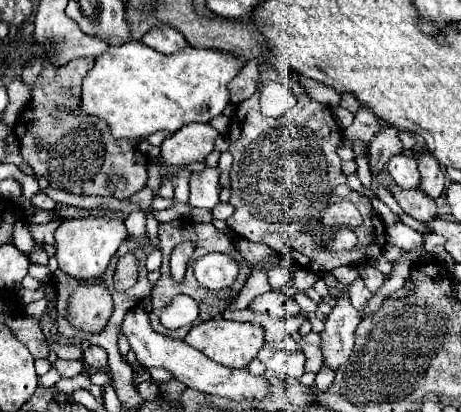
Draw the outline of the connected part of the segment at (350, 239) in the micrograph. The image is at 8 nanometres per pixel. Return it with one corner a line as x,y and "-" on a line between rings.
340,228
332,240
334,250
350,250
356,246
356,234
350,228

